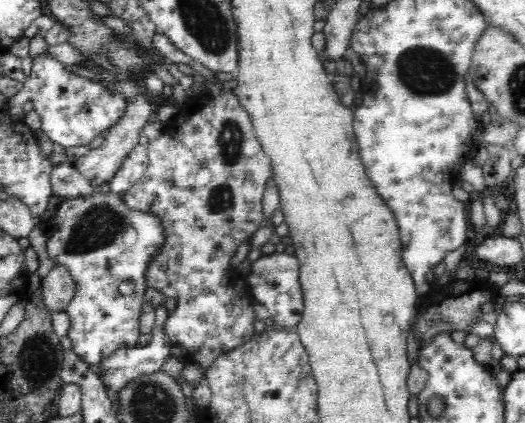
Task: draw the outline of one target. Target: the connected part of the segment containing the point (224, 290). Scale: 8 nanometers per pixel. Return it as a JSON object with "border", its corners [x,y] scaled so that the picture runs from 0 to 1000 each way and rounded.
{"border":[[[440,210],[427,215],[400,232],[392,255],[362,260],[343,296],[331,298],[328,284],[320,305],[320,293],[310,293],[309,317],[284,329],[278,343],[282,392],[270,421],[234,461],[244,492],[295,506],[310,534],[314,572],[282,629],[278,674],[331,716],[333,733],[316,757],[316,792],[330,818],[354,823],[362,846],[381,863],[389,898],[392,875],[419,837],[476,809],[486,794],[490,754],[480,704],[472,709],[470,676],[446,686],[438,636],[453,582],[499,530],[503,437],[520,409],[516,374],[490,329],[474,270]]]}

